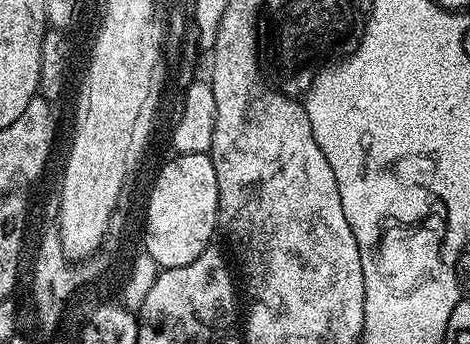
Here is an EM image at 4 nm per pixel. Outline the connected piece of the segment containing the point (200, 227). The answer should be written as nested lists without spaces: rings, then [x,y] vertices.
[[[175,154],[173,158],[167,158],[163,162],[153,181],[150,199],[147,201],[145,254],[153,257],[162,269],[188,265],[196,261],[196,257],[200,257],[200,253],[204,253],[204,249],[211,246],[213,239],[210,238],[213,237],[218,227],[218,182],[216,181],[216,169],[209,154]]]

